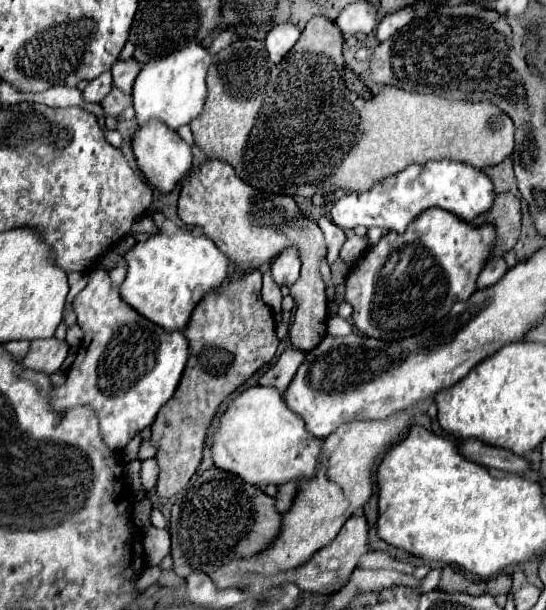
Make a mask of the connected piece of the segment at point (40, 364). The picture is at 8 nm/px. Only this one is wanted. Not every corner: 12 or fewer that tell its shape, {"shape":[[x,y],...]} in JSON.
{"shape":[[54,336],[34,340],[22,364],[52,374],[62,366],[68,344]]}

